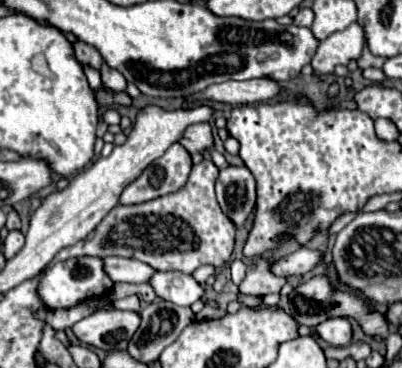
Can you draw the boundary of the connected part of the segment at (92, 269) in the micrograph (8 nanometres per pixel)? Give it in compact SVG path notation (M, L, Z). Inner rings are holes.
M83 256L83 258L69 258L65 262L55 262L53 266L49 266L37 284L37 294L39 294L41 302L45 304L45 308L59 310L59 308L77 306L91 298L105 296L105 294L109 294L111 286L113 286L113 282L103 272L103 260Z

